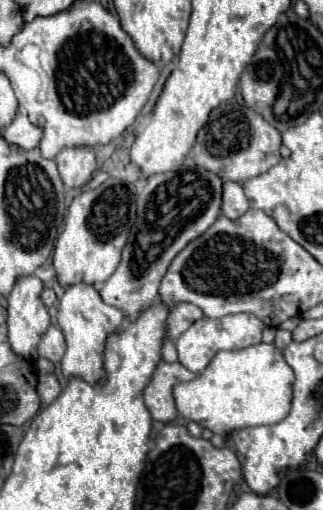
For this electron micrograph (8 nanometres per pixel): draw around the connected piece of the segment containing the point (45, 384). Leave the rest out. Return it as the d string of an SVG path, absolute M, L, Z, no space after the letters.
M56 375L38 377L38 395L40 395L42 407L48 407L48 403L52 403L56 399L56 395L60 395L60 383L58 383Z

